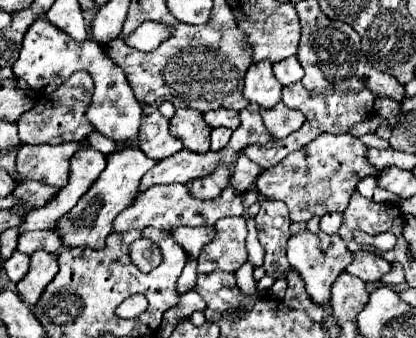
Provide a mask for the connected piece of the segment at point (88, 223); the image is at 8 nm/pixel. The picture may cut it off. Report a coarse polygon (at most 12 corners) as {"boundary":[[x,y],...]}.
{"boundary":[[138,147],[106,155],[106,169],[60,217],[64,247],[100,249],[156,161]]}

